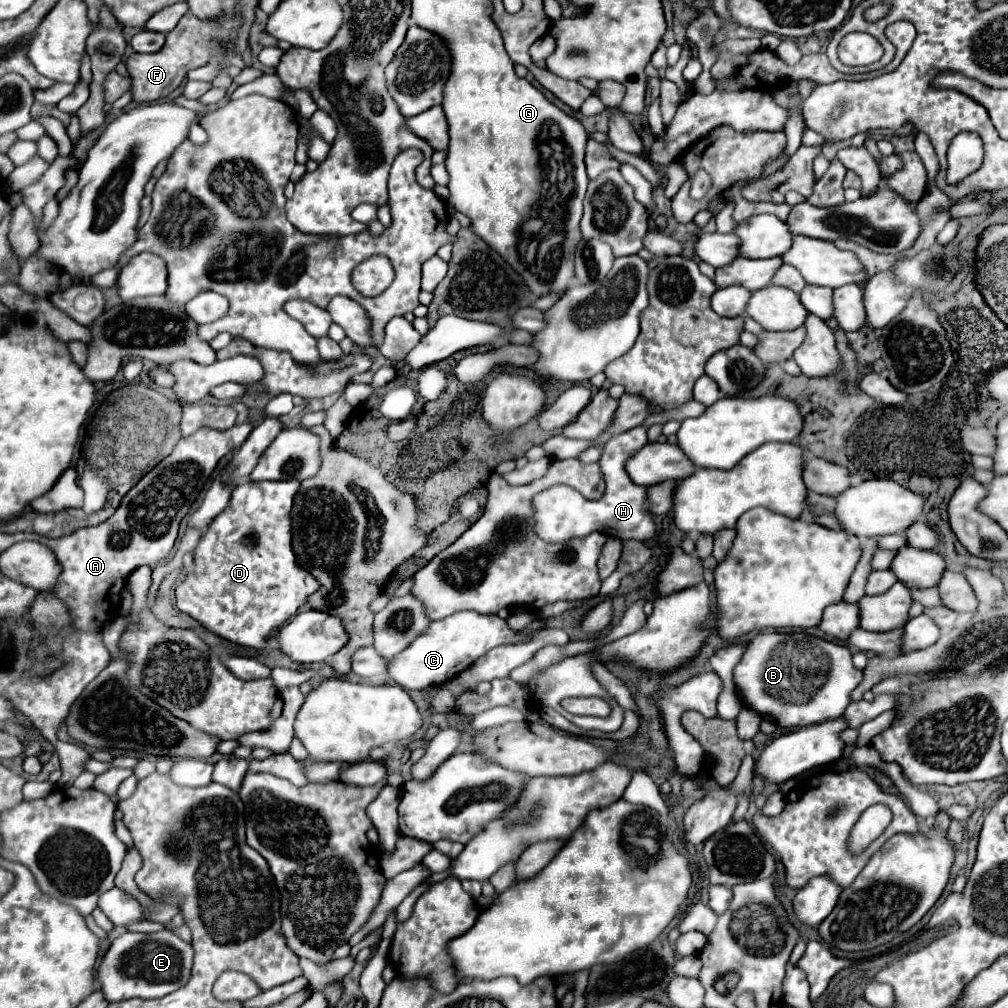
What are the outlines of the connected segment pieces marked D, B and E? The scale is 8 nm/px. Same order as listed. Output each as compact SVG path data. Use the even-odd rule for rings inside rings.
M243 481L235 487L231 503L215 523L203 533L195 549L195 571L185 577L183 583L175 587L175 605L179 611L191 615L205 629L217 633L223 639L229 639L237 645L263 649L267 639L289 619L299 607L307 603L307 597L313 595L321 585L319 581L305 571L291 547L291 507L299 491L301 481Z
M757 633L733 673L743 707L753 709L761 717L775 719L777 725L785 729L815 725L841 717L851 703L851 691L861 683L861 679L863 671L853 665L851 651L845 645L837 645L807 633Z
M173 931L157 933L123 933L119 935L95 973L95 979L101 985L101 991L107 1001L125 1001L133 997L155 999L183 987L191 977L193 967L193 945L179 939Z

